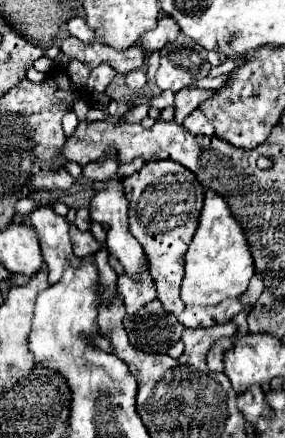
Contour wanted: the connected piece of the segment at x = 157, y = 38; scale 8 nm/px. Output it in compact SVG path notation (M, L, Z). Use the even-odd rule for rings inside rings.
M161 17L157 21L155 29L141 35L139 43L145 51L159 51L167 43L171 43L171 39L175 39L175 35L179 35L179 25L171 17Z

